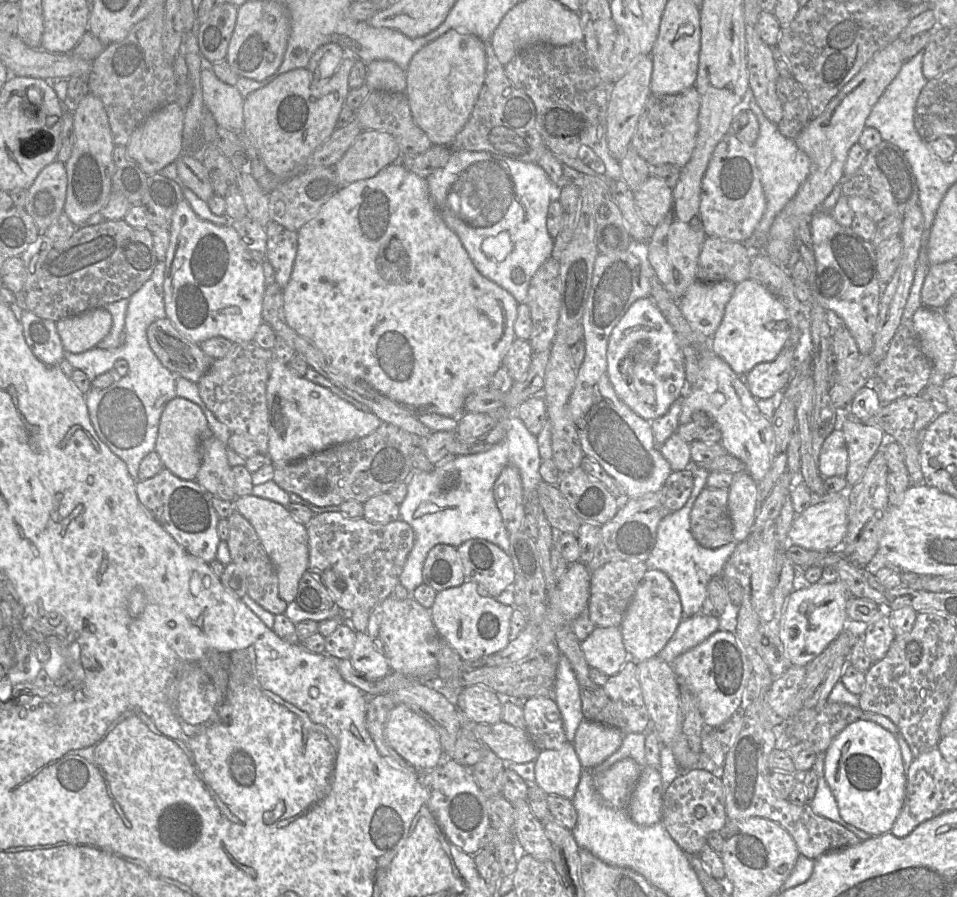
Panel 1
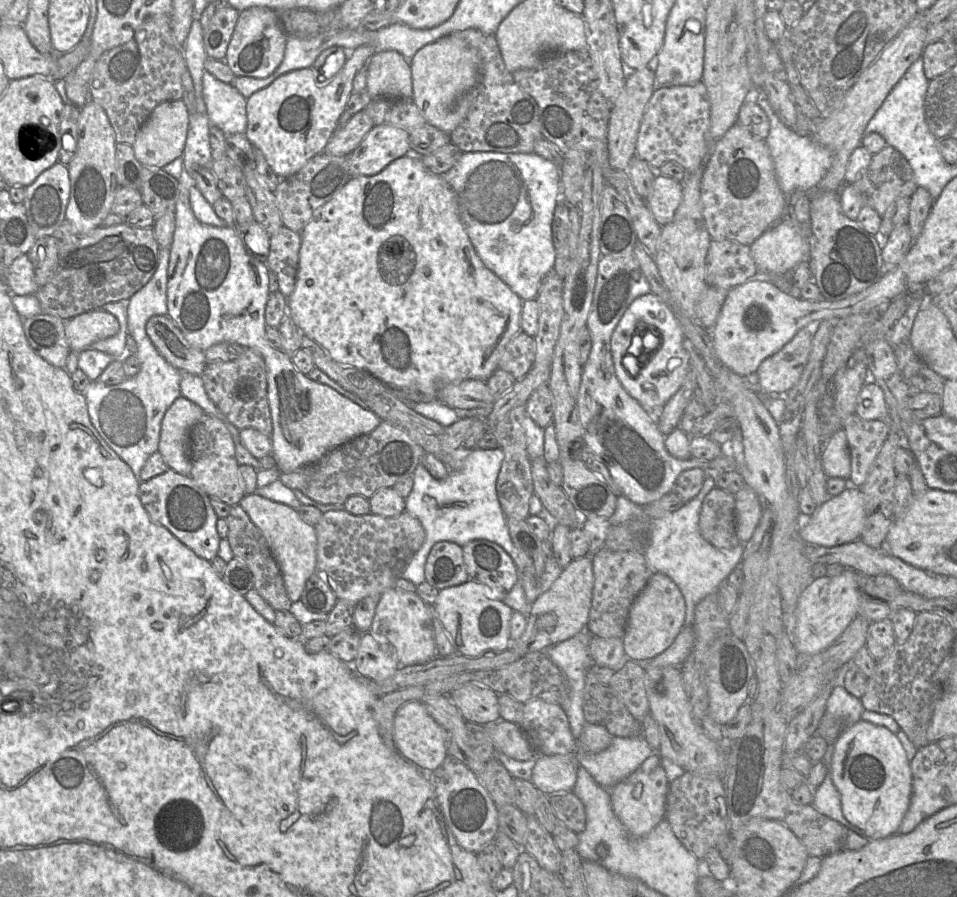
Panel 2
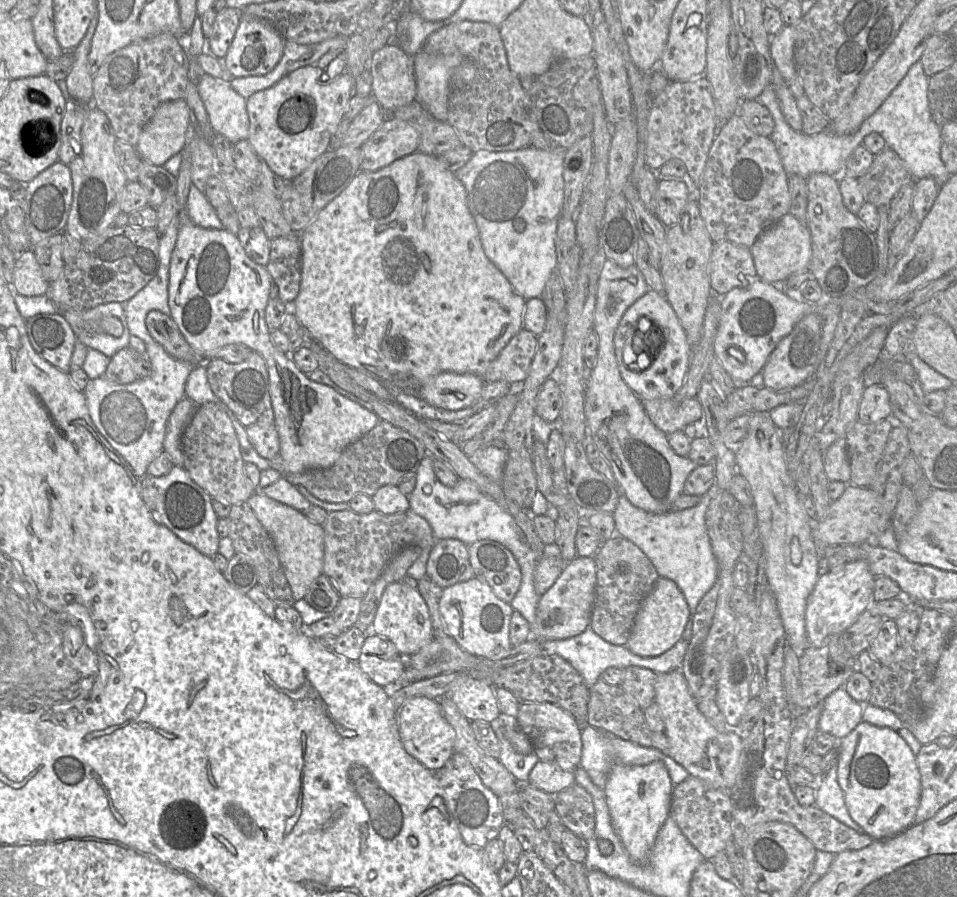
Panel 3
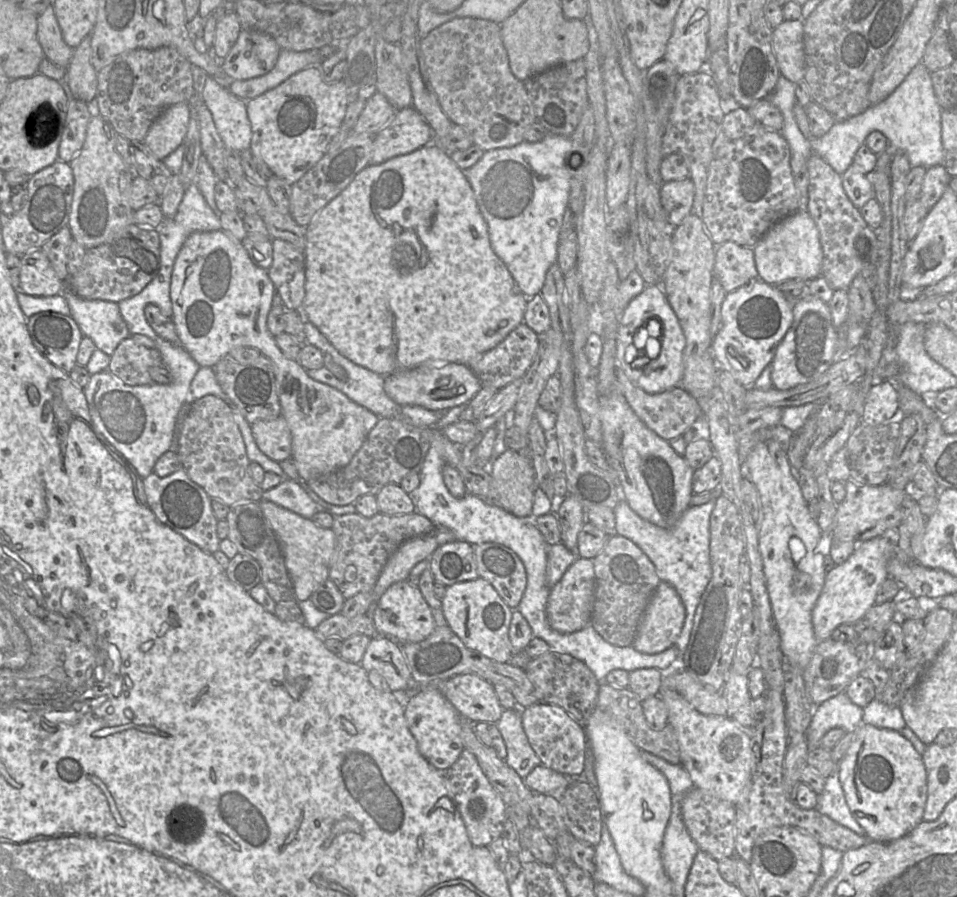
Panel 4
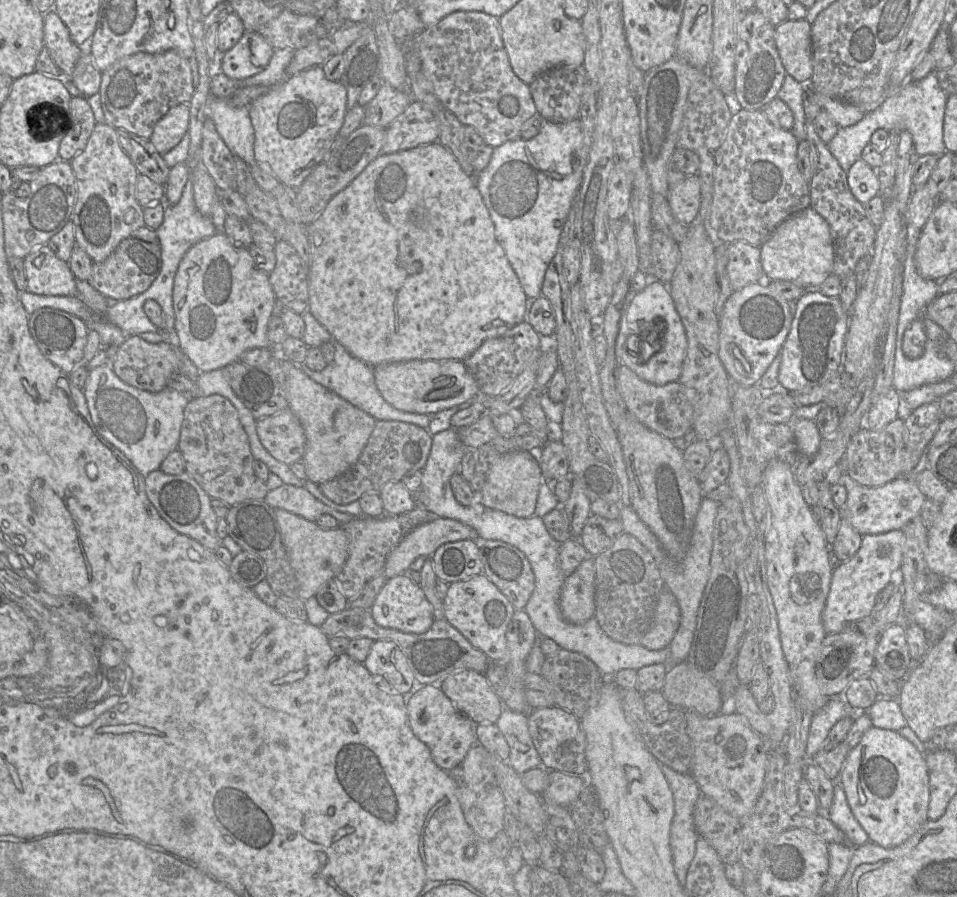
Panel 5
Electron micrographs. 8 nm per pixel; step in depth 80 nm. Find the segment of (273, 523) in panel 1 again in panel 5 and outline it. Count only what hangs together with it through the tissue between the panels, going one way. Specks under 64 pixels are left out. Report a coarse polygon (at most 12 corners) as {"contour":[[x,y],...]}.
{"contour":[[275,509],[282,542],[307,600],[349,554],[342,527],[322,528]]}

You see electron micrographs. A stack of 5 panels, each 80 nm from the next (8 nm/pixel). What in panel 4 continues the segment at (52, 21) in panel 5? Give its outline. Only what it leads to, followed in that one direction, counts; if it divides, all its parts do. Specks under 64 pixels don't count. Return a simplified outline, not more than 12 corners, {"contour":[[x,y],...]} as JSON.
{"contour":[[53,3],[37,15],[46,58],[68,67],[74,49],[63,39]]}

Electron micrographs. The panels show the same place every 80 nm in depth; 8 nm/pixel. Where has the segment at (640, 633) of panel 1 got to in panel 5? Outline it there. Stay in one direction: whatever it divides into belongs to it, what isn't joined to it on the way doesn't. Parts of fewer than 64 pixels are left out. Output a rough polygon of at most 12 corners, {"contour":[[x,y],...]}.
{"contour":[[664,588],[651,626],[639,644],[649,650],[669,647],[681,611]]}

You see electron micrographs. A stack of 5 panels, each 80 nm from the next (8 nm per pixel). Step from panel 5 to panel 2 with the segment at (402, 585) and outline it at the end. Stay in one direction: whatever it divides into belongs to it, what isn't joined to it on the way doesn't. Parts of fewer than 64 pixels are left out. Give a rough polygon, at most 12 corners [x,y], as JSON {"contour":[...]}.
{"contour":[[396,587],[368,633],[387,638],[399,667],[437,656],[432,609]]}

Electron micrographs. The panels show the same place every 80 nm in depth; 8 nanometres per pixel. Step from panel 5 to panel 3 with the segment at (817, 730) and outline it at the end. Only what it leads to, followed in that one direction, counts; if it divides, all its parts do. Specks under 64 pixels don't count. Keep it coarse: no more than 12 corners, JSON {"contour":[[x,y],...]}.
{"contour":[[839,687],[823,701],[819,733],[841,740],[864,704]]}

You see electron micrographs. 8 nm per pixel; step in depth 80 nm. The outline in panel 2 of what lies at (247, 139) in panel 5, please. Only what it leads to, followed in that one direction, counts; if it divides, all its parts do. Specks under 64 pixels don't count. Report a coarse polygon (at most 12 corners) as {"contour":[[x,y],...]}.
{"contour":[[203,71],[209,122],[224,134],[245,134],[246,99]]}

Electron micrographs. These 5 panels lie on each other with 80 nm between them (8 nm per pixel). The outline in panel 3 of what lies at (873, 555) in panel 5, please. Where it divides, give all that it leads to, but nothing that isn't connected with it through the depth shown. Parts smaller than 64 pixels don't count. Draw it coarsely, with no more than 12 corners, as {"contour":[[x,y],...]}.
{"contour":[[863,559],[817,580],[806,604],[810,647],[841,635],[873,602]]}

